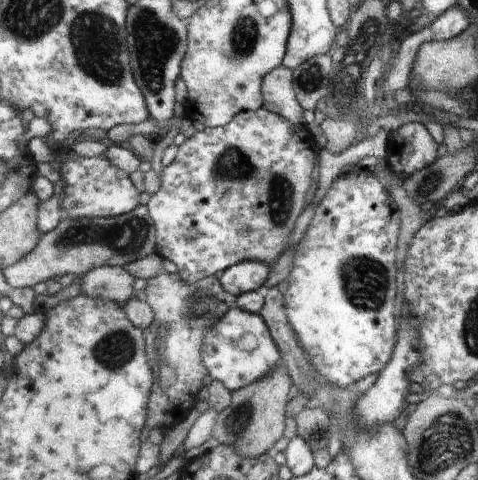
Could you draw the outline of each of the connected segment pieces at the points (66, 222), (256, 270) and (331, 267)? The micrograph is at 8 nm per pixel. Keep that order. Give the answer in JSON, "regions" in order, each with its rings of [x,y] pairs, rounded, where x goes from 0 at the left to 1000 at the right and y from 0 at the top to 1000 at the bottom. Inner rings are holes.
{"regions":[[[[289,427],[289,433],[282,433],[278,440],[241,452],[138,452],[130,454],[105,483],[88,490],[86,506],[77,508],[52,540],[44,540],[38,548],[4,563],[21,598],[69,600],[75,592],[96,590],[105,581],[126,579],[140,571],[146,571],[146,575],[153,571],[159,577],[165,573],[176,575],[199,556],[213,556],[215,552],[259,556],[322,527],[324,504],[324,471],[305,427]]],[[[515,544],[467,565],[458,577],[464,602],[498,619],[525,606],[548,606],[567,567],[569,558],[561,548]]],[[[751,346],[711,360],[661,435],[653,465],[623,508],[613,554],[600,577],[594,633],[605,675],[621,694],[623,715],[649,744],[661,777],[707,806],[730,806],[766,783],[795,775],[820,740],[828,710],[828,504],[837,440],[820,408],[787,375],[776,354]]]]}

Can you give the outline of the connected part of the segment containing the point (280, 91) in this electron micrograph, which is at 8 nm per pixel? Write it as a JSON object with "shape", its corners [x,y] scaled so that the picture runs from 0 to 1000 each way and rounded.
{"shape":[[[594,138],[577,140],[554,156],[550,171],[554,200],[552,223],[565,233],[582,235],[615,258],[638,254],[636,227],[611,183],[611,144]]]}

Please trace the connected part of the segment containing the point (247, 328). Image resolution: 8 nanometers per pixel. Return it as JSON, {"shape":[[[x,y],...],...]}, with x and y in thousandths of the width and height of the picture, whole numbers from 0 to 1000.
{"shape":[[[492,640],[429,698],[427,758],[437,771],[435,788],[464,796],[485,817],[556,790],[594,758],[594,746],[552,663]]]}

